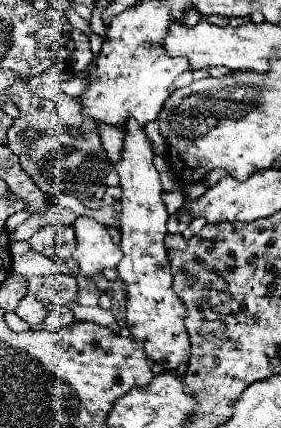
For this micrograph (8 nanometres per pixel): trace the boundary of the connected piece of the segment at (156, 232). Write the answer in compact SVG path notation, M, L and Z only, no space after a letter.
M128 122L124 132L124 152L122 160L116 166L122 186L120 200L120 232L122 232L122 254L124 258L118 264L120 280L128 288L128 320L126 326L134 340L142 342L148 356L154 358L156 364L164 366L168 372L176 372L182 376L186 372L186 364L190 358L190 338L186 334L184 316L186 306L172 290L172 272L166 256L164 236L166 236L166 220L168 212L162 202L162 186L158 172L152 164L154 152L144 134L144 130L136 122Z

